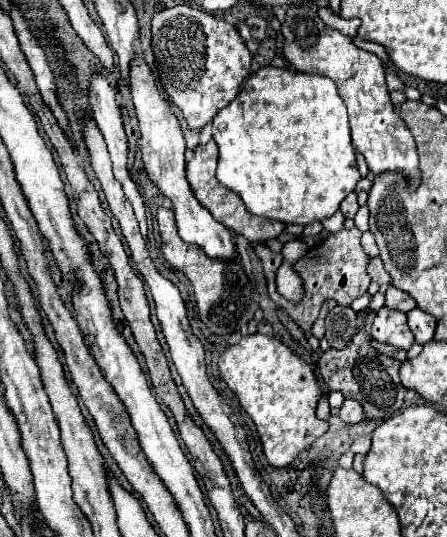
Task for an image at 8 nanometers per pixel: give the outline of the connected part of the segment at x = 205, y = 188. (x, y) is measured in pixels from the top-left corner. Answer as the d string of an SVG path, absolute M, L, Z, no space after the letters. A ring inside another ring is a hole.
M215 140L203 144L203 146L197 146L195 148L195 156L193 160L187 162L187 180L191 184L191 190L195 192L197 200L213 214L213 218L217 218L225 228L233 230L235 234L241 234L245 236L249 242L267 242L271 238L277 238L283 230L285 230L285 224L279 222L279 220L269 220L269 218L259 218L255 214L251 214L243 200L229 188L221 186L215 178L215 170L217 170L217 158L219 158L219 150L217 150L217 144Z

